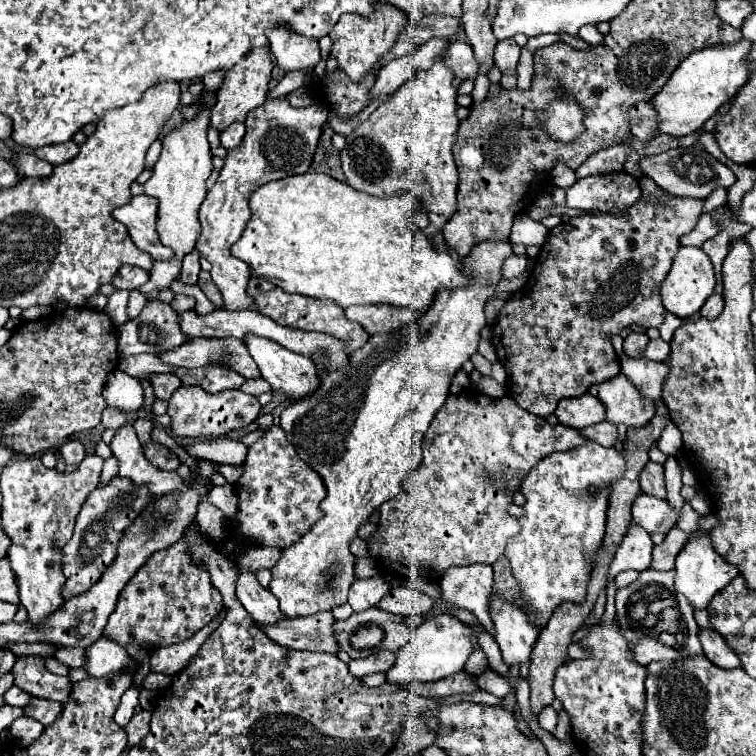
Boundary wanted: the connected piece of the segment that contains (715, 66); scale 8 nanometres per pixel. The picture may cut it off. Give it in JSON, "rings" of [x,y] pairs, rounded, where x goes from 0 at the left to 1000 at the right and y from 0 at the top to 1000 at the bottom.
{"rings":[[[983,52],[970,62],[940,62],[922,67],[901,81],[896,94],[890,94],[885,107],[861,131],[861,139],[869,149],[869,179],[903,181],[930,168],[930,163],[988,110],[993,86],[988,78],[991,65],[993,57]]]}

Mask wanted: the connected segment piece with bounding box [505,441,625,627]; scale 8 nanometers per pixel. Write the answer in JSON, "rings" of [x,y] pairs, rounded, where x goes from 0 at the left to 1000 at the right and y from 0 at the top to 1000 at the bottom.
{"rings":[[[776,583],[763,594],[753,594],[745,599],[731,599],[721,604],[689,639],[689,652],[694,655],[694,679],[687,684],[689,705],[673,713],[668,734],[673,737],[681,766],[689,771],[694,800],[700,803],[694,811],[700,821],[710,829],[718,829],[729,816],[731,806],[745,795],[769,798],[774,790],[774,776],[779,771],[779,761],[787,750],[787,729],[792,729],[798,708],[800,708],[800,679],[808,639],[824,628],[827,607],[821,599],[811,594],[800,594],[787,583]]]}

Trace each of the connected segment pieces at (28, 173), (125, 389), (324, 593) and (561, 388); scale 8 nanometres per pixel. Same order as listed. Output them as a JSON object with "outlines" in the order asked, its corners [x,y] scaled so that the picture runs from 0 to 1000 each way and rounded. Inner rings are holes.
{"outlines":[[[[22,202],[20,210],[22,210],[22,216],[20,216],[22,226],[28,226],[33,234],[60,237],[60,234],[65,234],[70,229],[70,218],[57,213],[57,210],[52,210],[52,208],[46,208],[44,202],[38,202],[38,205],[36,202],[33,205]]],[[[149,491],[139,507],[139,530],[147,538],[176,544],[189,536],[189,512],[184,501],[176,501],[160,491]]],[[[657,316],[626,324],[612,353],[612,364],[618,366],[615,380],[578,385],[570,406],[562,409],[549,427],[520,440],[491,443],[478,462],[464,467],[456,485],[435,491],[425,501],[417,520],[388,530],[372,546],[372,565],[382,586],[393,594],[396,604],[427,631],[433,644],[433,657],[425,665],[427,684],[406,708],[398,710],[396,718],[374,726],[369,745],[358,753],[361,766],[356,771],[356,782],[366,790],[369,806],[377,816],[406,816],[459,798],[459,782],[470,769],[470,737],[462,729],[462,718],[470,713],[475,694],[483,692],[504,665],[515,663],[530,649],[536,628],[557,615],[557,581],[575,546],[589,533],[599,496],[631,464],[636,435],[644,430],[642,401],[655,390],[665,345],[679,335],[676,327],[676,319]]],[[[848,234],[845,242],[848,263],[827,282],[774,282],[755,287],[750,295],[729,303],[724,319],[716,324],[708,356],[692,382],[697,403],[665,403],[657,427],[652,430],[649,454],[673,496],[673,522],[684,530],[687,538],[705,549],[724,552],[734,544],[742,528],[771,522],[782,509],[819,496],[819,478],[803,443],[816,443],[824,433],[832,430],[851,430],[853,435],[872,433],[880,422],[882,409],[877,406],[872,390],[874,374],[888,356],[890,340],[896,337],[898,313],[922,298],[930,282],[930,263],[885,258],[853,234]],[[800,319],[811,321],[813,335],[803,335],[798,329]]]]}

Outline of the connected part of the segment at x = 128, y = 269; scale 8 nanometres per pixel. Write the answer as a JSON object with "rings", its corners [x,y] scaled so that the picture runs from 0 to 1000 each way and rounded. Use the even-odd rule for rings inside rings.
{"rings":[[[163,351],[157,358],[155,358],[155,364],[152,364],[152,369],[149,369],[149,380],[152,382],[181,382],[181,380],[187,380],[192,372],[197,369],[197,361],[192,358],[192,356],[187,356],[187,353],[176,353],[176,351]]]}

